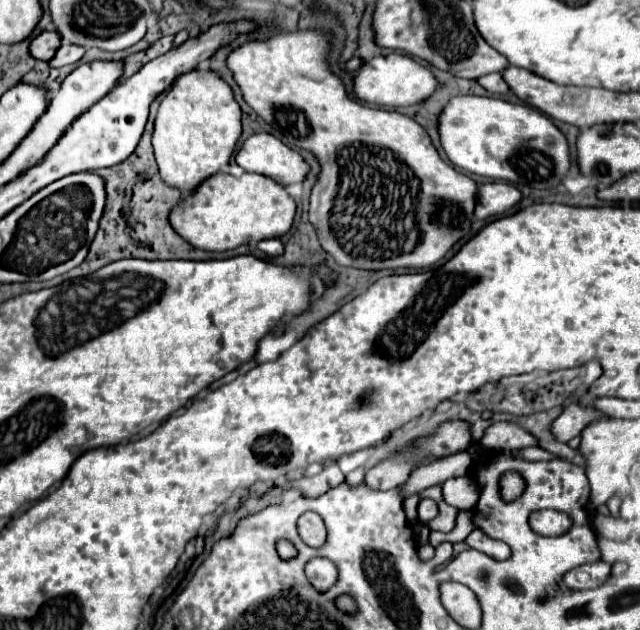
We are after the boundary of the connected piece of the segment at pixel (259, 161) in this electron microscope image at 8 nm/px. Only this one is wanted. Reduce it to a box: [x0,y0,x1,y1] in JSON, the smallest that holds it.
[236,132,310,186]

